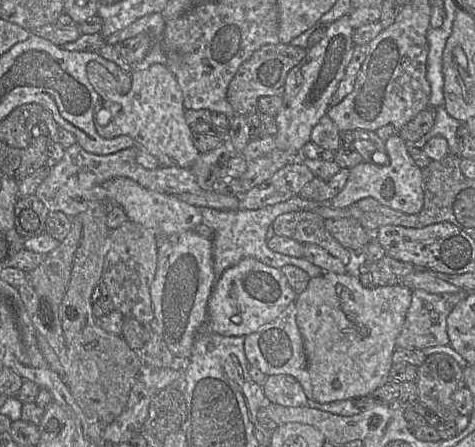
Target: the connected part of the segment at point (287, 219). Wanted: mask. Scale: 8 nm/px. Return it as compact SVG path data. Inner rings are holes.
M293 211L279 215L271 228L277 236L305 245L316 244L347 267L355 264L355 255L344 248L326 229L325 220L313 211Z

